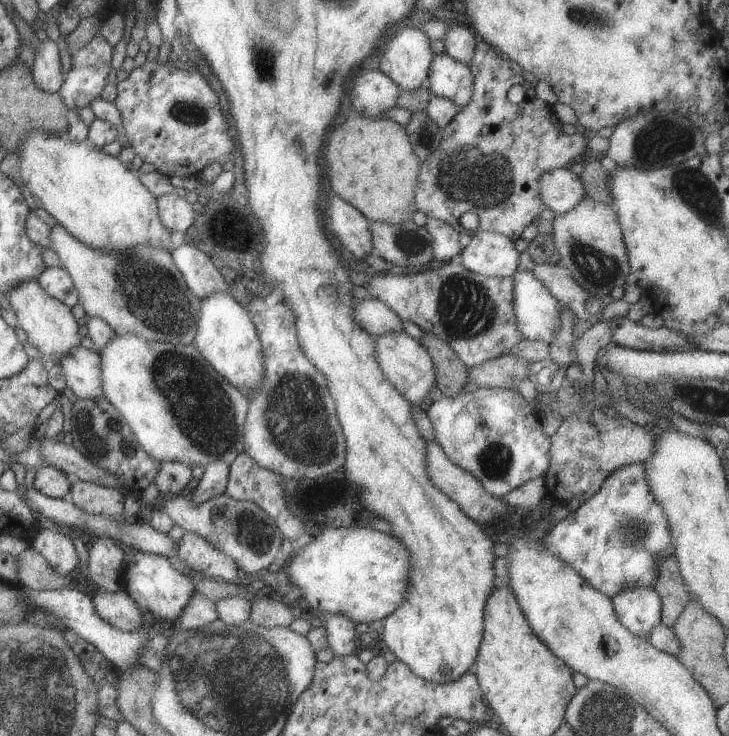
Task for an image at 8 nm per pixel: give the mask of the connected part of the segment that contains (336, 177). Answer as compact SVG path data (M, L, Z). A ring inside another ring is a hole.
M347 118L329 132L325 152L325 172L333 194L349 202L373 222L401 224L412 220L415 206L415 182L420 160L415 156L404 126L391 119Z

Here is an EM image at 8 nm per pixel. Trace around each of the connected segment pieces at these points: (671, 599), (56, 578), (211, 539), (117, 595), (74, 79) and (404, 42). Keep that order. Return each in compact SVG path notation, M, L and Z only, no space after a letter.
M667 556L657 566L657 578L652 589L661 600L661 622L671 628L679 614L691 600L691 594L686 589L686 584L680 576L679 564L674 556Z
M31 546L25 547L15 560L17 560L17 584L26 589L50 591L69 584L69 576L53 572L48 562Z
M177 494L172 497L159 495L151 505L155 509L163 510L185 533L195 533L205 538L213 548L229 556L237 565L240 574L267 568L280 550L279 546L283 538L275 522L271 522L271 517L254 502L233 500L223 494L209 498L200 504L191 504L188 496Z
M123 588L112 593L96 593L91 600L97 616L113 628L122 631L142 628L142 610L129 598L129 594Z
M99 34L70 52L71 68L58 90L68 110L89 106L106 85L113 47Z
M400 27L388 34L377 66L400 89L428 89L433 52L425 33L417 28Z

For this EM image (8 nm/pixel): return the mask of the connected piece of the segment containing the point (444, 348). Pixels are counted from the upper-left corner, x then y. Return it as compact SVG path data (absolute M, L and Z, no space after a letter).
M423 333L423 338L420 342L425 350L431 356L431 362L433 362L433 370L435 370L435 386L439 389L439 392L443 396L454 397L464 392L464 385L469 382L469 376L467 376L467 369L463 362L459 360L459 357L447 342L441 342L439 338L433 336L433 334Z

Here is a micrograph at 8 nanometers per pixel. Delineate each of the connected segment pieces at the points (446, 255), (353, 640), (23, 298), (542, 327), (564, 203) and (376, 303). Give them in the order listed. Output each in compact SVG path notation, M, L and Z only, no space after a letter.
M429 217L426 218L424 227L431 238L433 259L439 262L456 261L459 252L463 250L459 245L458 232L455 232L448 224Z
M325 614L324 628L327 632L328 646L334 656L347 656L359 651L358 634L355 632L355 623L339 614Z
M36 280L19 282L4 297L16 316L16 324L25 331L28 342L41 354L41 360L47 366L56 364L59 356L80 345L77 332L80 322L73 318L68 306L43 292Z
M515 271L511 276L513 280L513 316L515 316L515 328L526 340L541 340L550 345L553 342L553 332L557 326L559 316L558 300L541 284L541 280L535 278L532 271Z
M568 167L543 172L538 182L541 202L556 214L569 212L579 200L587 196L583 182Z
M361 299L351 310L353 322L359 324L367 334L371 336L381 336L385 332L404 332L401 330L403 320L381 300Z

